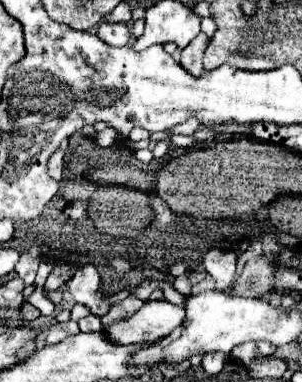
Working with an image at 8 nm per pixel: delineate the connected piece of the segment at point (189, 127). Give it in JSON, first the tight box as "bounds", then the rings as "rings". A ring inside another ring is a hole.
{"bounds":[167,118,199,135],"rings":[[[193,118],[189,119],[187,122],[178,124],[173,128],[167,130],[167,133],[174,135],[174,134],[184,134],[184,135],[191,135],[191,133],[195,133],[195,129],[199,127],[198,121]]]}

